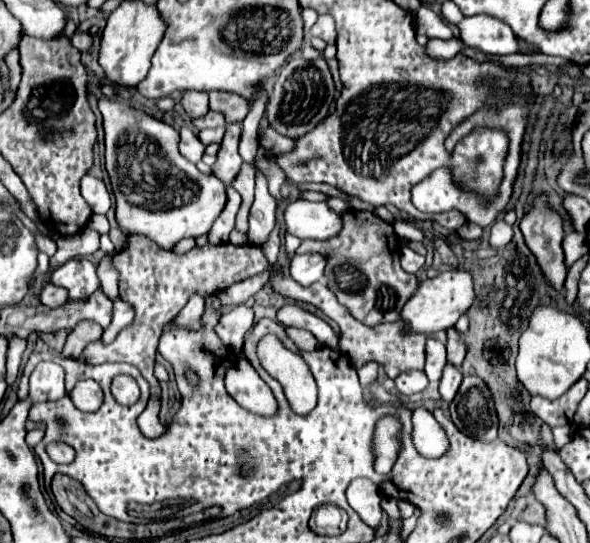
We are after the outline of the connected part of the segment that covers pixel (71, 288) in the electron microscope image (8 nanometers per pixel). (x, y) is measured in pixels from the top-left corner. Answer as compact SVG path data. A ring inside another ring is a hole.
M73 258L53 272L51 284L65 288L67 302L73 302L87 300L99 288L99 278L95 266L87 258Z

